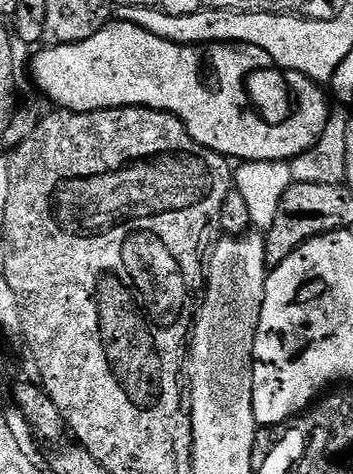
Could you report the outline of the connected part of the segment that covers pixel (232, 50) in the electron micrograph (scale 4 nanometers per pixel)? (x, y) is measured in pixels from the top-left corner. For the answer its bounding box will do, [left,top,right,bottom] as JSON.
[29,21,329,162]

